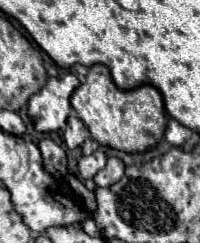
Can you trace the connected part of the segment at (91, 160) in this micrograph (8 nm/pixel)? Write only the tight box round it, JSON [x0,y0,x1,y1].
[78,149,106,179]

